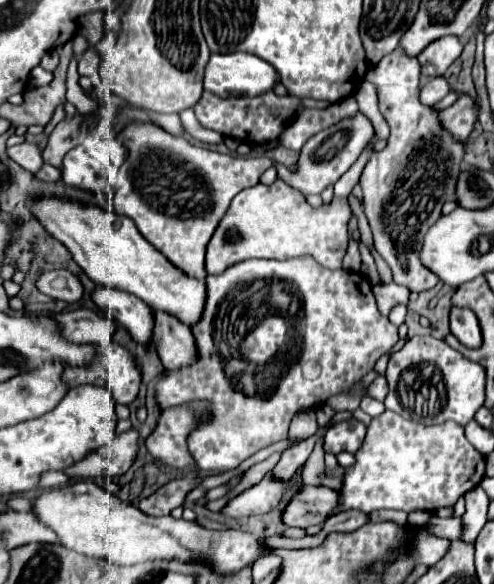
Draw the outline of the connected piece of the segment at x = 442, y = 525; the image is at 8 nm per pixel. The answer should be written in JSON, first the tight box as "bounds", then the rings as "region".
{"bounds":[427,517,463,539],"region":[[[431,517],[427,525],[431,527],[431,531],[437,531],[439,537],[453,539],[455,535],[457,535],[457,537],[463,535],[463,521],[461,521],[461,517],[449,517],[449,519]]]}

